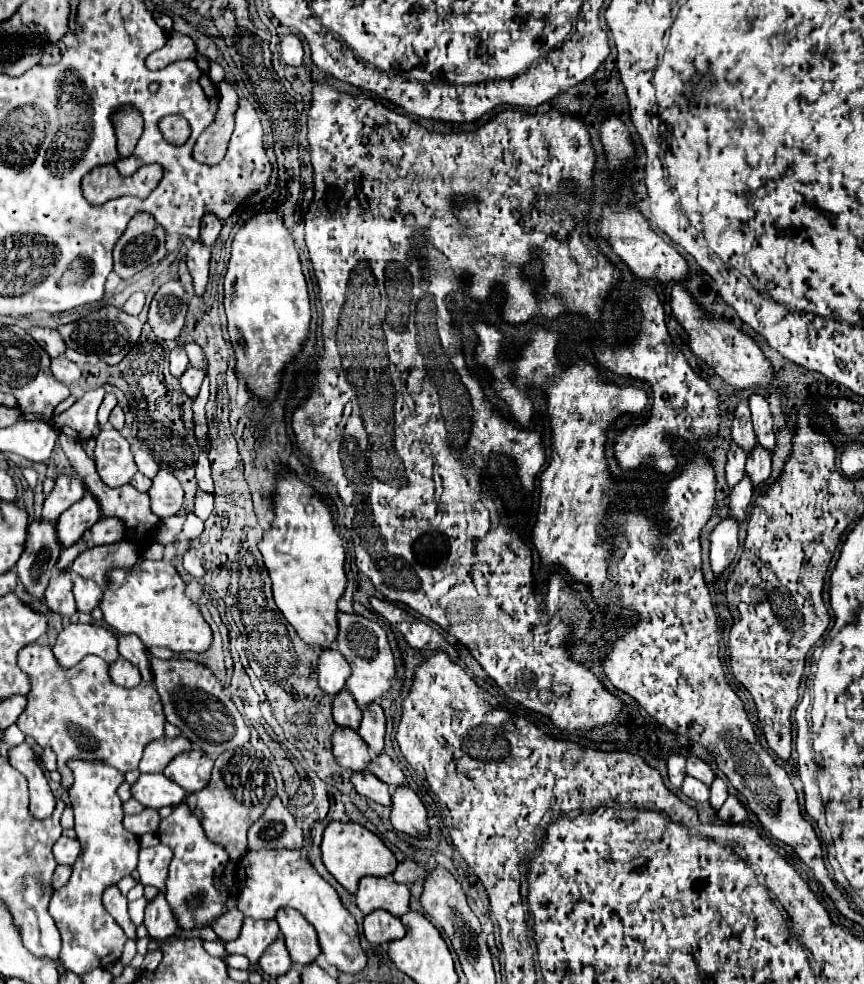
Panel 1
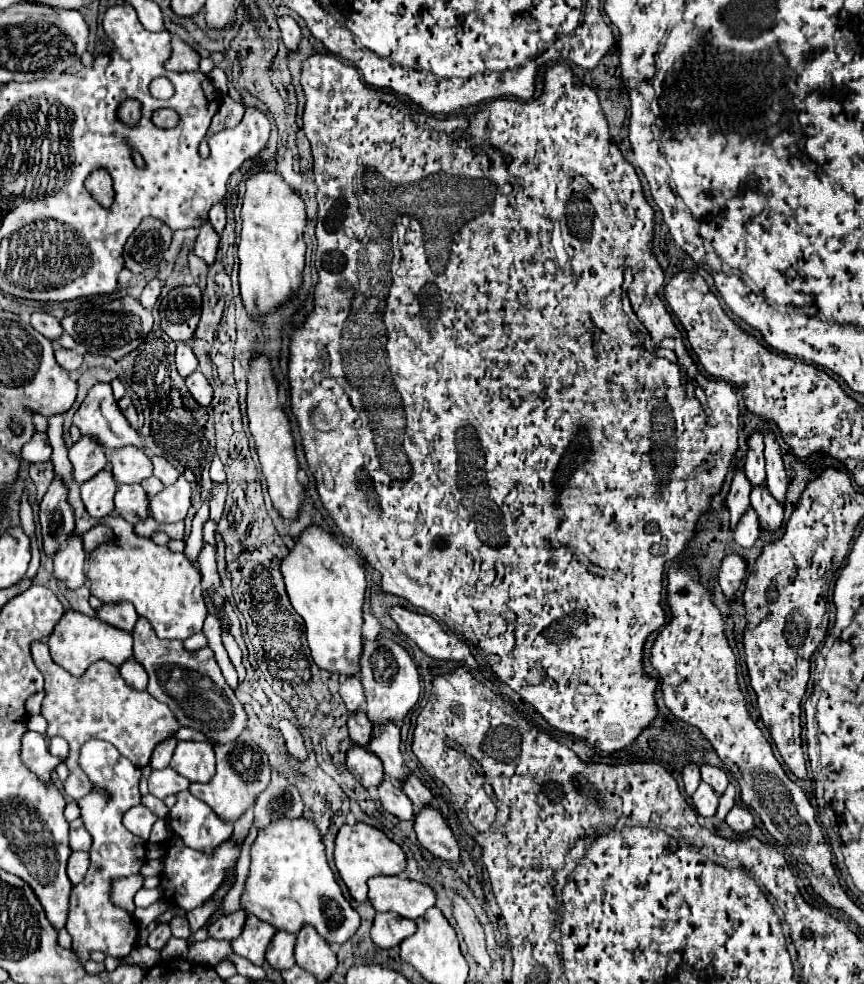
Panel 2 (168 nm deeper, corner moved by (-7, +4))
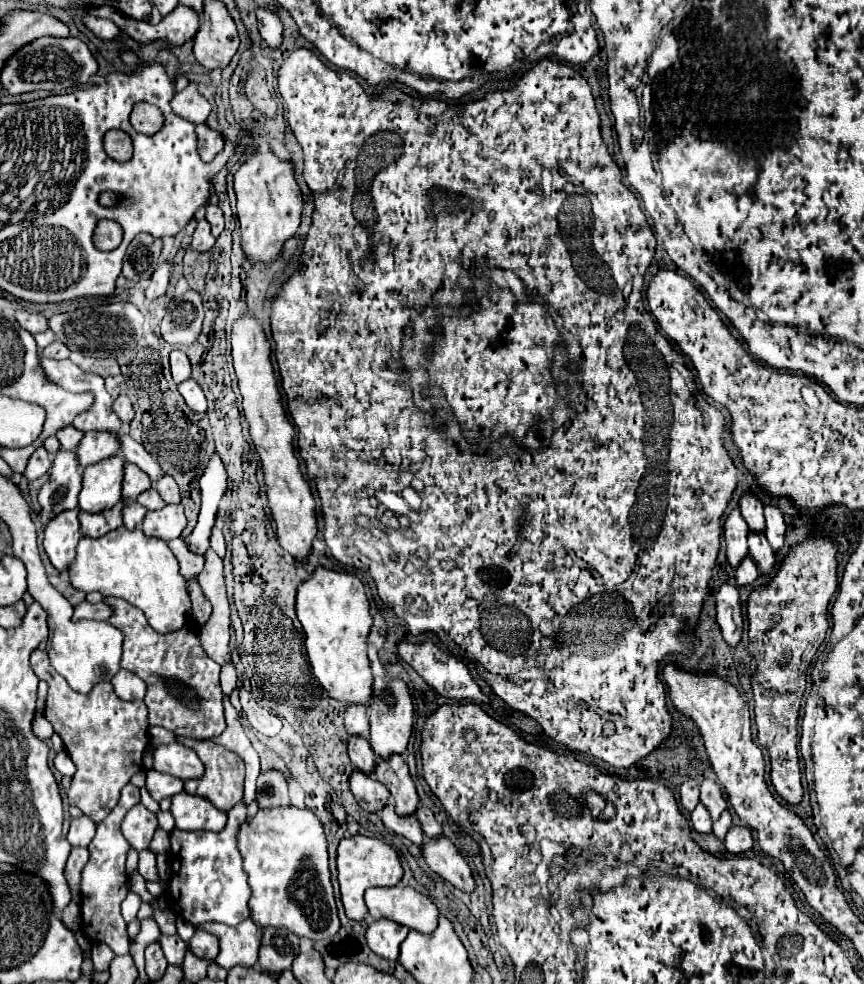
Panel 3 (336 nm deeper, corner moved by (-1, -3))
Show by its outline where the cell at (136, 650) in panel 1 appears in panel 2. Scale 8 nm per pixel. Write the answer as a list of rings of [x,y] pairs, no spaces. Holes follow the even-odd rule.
[[[129,603],[127,605],[103,605],[97,611],[97,617],[101,621],[107,621],[113,627],[129,631],[129,633],[133,633],[135,623],[137,623],[137,613],[135,613],[133,605],[129,605]]]

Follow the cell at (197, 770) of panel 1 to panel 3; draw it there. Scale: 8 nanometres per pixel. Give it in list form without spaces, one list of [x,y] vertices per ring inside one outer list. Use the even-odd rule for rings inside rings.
[[[171,742],[171,744],[161,744],[155,748],[153,770],[177,776],[181,780],[191,780],[203,774],[203,762],[191,748]]]

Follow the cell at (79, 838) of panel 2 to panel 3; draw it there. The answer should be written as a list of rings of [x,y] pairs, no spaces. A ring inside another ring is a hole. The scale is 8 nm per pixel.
[[[79,816],[79,818],[73,818],[71,820],[71,828],[69,828],[69,834],[67,834],[67,840],[71,846],[87,846],[93,836],[95,836],[95,822],[89,818],[89,816]]]

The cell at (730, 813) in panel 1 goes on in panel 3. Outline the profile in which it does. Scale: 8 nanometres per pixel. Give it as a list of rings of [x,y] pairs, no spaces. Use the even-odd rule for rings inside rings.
[[[733,826],[725,838],[725,848],[729,854],[743,854],[751,850],[753,836],[747,826]]]

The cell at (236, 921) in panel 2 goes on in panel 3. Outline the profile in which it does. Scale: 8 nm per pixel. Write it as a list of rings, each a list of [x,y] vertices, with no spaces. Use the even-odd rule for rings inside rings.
[[[197,930],[197,932],[193,934],[193,938],[189,940],[189,948],[191,948],[191,952],[193,952],[197,958],[203,958],[203,960],[213,962],[215,956],[217,956],[219,944],[217,944],[217,938],[215,938],[213,934]]]

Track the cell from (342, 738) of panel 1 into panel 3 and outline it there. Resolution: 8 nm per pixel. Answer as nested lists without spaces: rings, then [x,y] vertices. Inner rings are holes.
[[[357,770],[351,776],[351,792],[353,792],[355,800],[359,802],[359,806],[369,812],[383,810],[391,796],[389,790],[381,782],[377,782],[371,776],[365,776],[363,772],[357,772]]]

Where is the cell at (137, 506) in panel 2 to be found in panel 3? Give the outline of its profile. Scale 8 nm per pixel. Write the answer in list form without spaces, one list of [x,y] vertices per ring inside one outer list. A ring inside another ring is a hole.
[[[125,498],[123,502],[125,502],[125,508],[123,508],[123,522],[125,522],[125,526],[127,526],[127,528],[141,526],[147,510],[145,510],[139,502],[135,502],[135,500]]]

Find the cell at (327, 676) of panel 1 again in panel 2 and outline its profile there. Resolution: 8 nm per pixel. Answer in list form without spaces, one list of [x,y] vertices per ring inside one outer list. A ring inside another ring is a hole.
[[[349,675],[345,679],[341,679],[339,683],[339,695],[343,697],[349,713],[355,713],[361,709],[365,697],[363,697],[363,685],[359,681],[357,675]]]

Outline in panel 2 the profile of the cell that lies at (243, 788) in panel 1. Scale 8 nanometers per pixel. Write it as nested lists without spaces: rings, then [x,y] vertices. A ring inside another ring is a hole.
[[[237,739],[233,743],[219,745],[219,747],[215,747],[215,755],[217,755],[217,773],[215,773],[215,777],[205,785],[191,783],[189,791],[197,799],[205,801],[223,821],[235,823],[249,807],[255,805],[257,797],[269,787],[269,783],[271,783],[269,757],[259,745],[255,745],[247,739]]]

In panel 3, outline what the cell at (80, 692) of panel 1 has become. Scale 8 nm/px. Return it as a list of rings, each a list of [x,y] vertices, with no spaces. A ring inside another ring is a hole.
[[[45,650],[33,652],[31,664],[39,680],[49,684],[45,718],[53,724],[55,732],[65,744],[65,750],[77,766],[71,788],[67,790],[69,804],[77,806],[95,822],[101,822],[117,806],[121,788],[131,780],[135,772],[143,768],[143,750],[149,742],[147,708],[141,700],[123,702],[119,696],[115,696],[111,682],[97,684],[89,696],[73,692],[65,678],[59,676],[49,664]]]

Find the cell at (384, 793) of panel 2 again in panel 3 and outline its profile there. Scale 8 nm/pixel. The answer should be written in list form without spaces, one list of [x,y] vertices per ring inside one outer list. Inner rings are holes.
[[[389,802],[383,810],[381,810],[381,818],[383,818],[383,824],[389,828],[389,830],[393,830],[393,832],[397,832],[397,834],[401,834],[401,836],[405,836],[405,838],[409,838],[413,844],[417,844],[417,846],[423,846],[425,844],[425,834],[423,834],[423,830],[421,830],[421,824],[419,824],[419,820],[415,818],[415,816],[397,816],[395,812],[393,812],[393,802]]]

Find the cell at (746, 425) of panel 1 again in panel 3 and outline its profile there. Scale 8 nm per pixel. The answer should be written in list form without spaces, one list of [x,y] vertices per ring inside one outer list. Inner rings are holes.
[[[745,494],[741,496],[739,510],[743,520],[747,522],[751,532],[763,532],[765,530],[765,516],[763,516],[763,506],[755,494]]]

